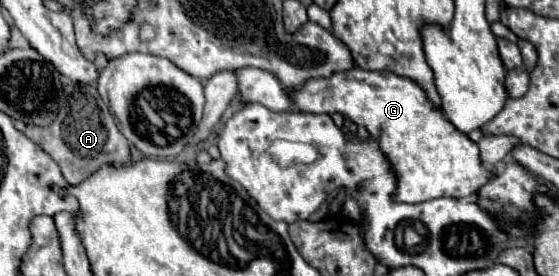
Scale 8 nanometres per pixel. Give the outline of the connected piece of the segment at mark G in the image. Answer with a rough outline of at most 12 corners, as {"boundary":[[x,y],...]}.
{"boundary":[[360,67],[288,91],[340,113],[396,171],[400,203],[472,197],[478,145],[408,77]]}

